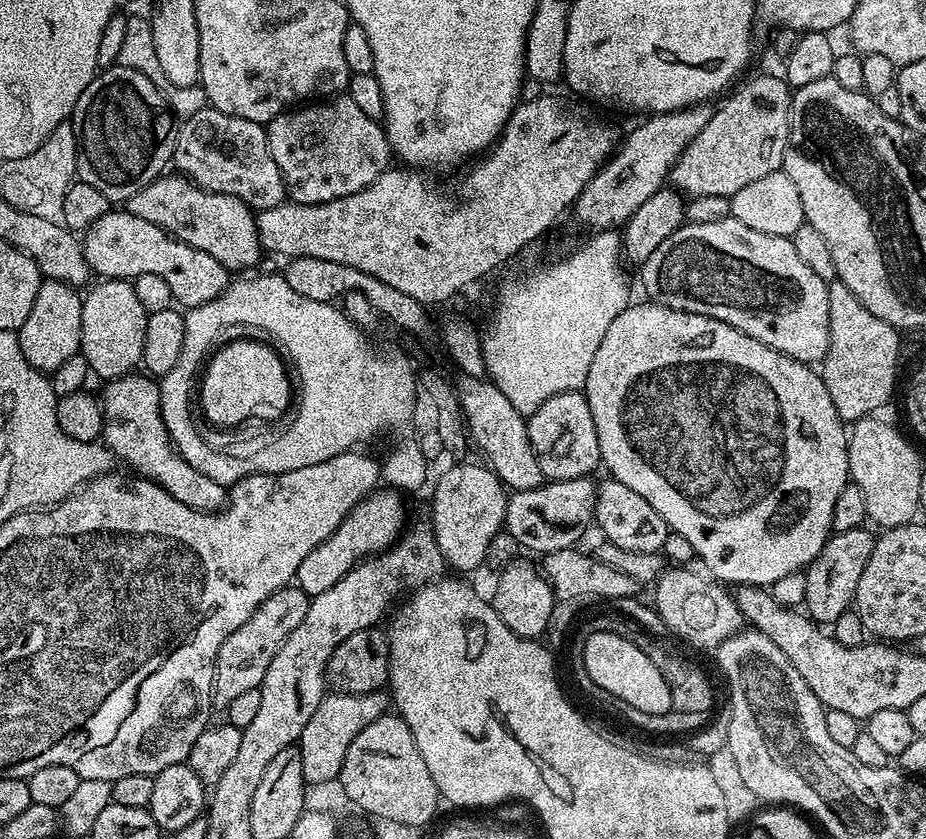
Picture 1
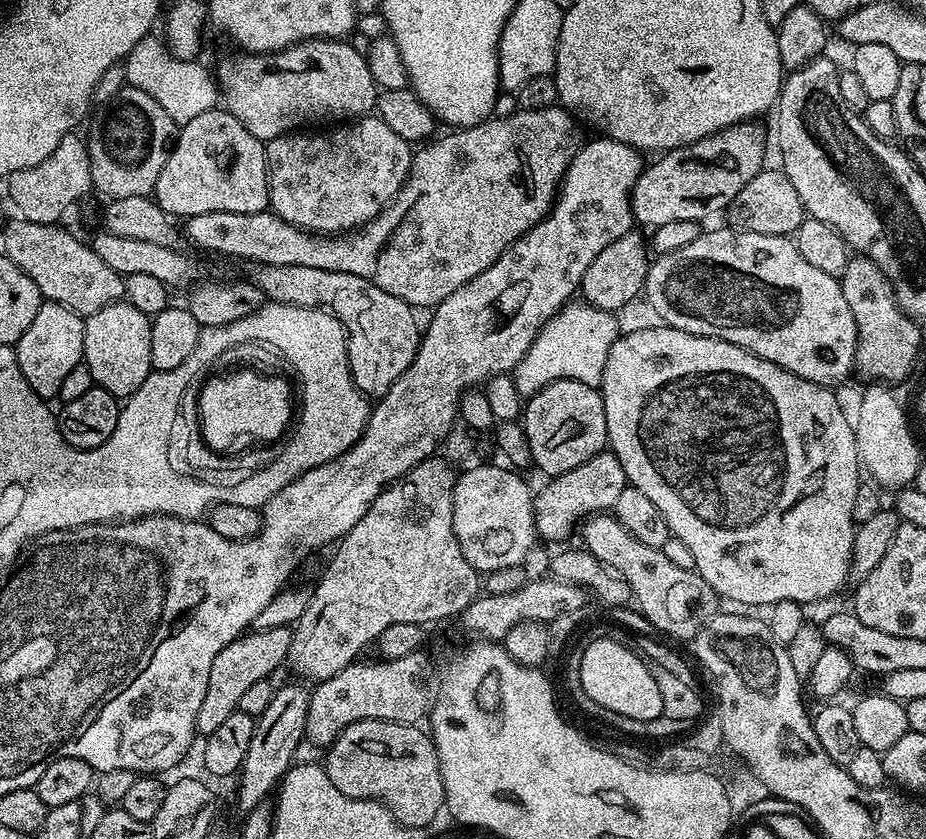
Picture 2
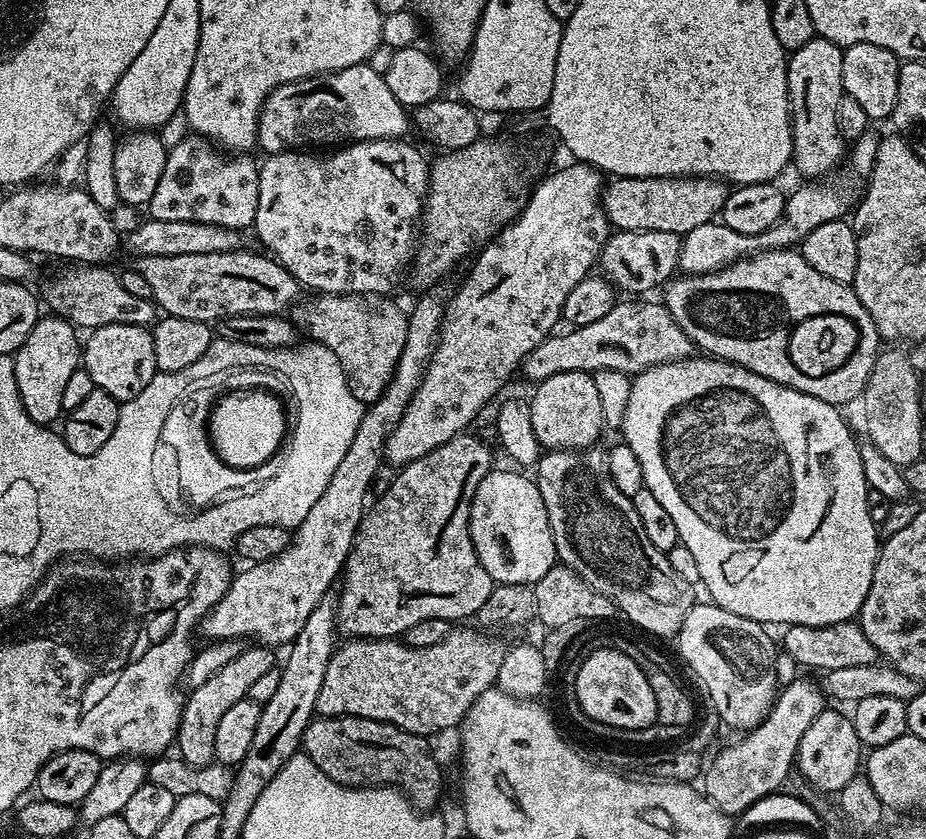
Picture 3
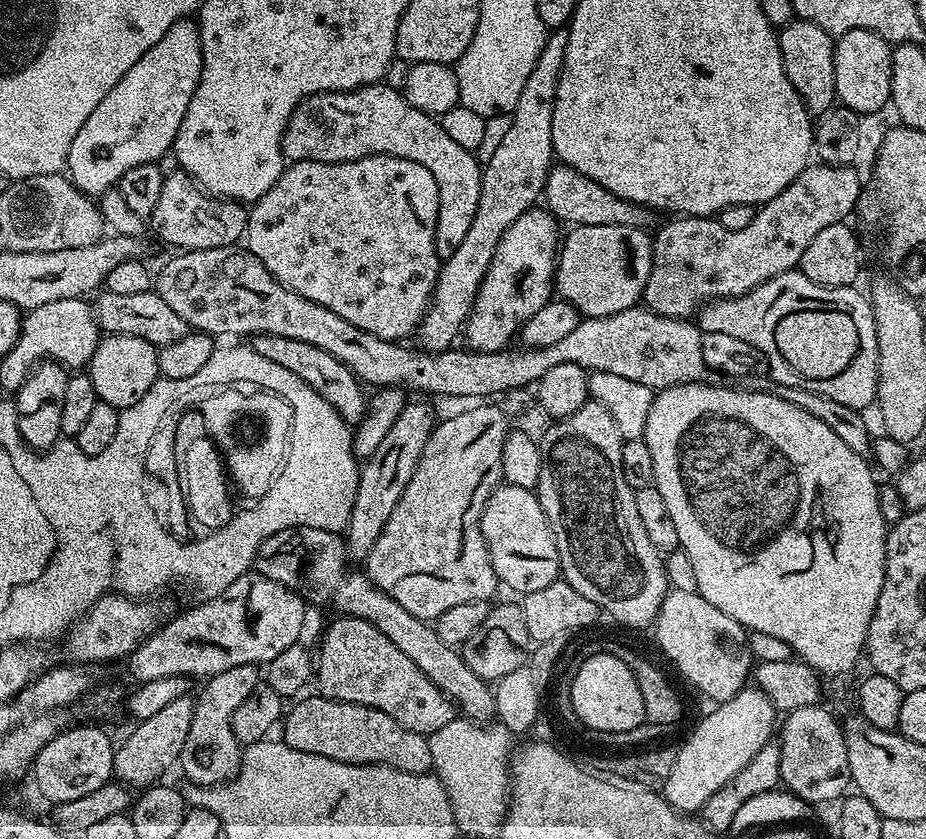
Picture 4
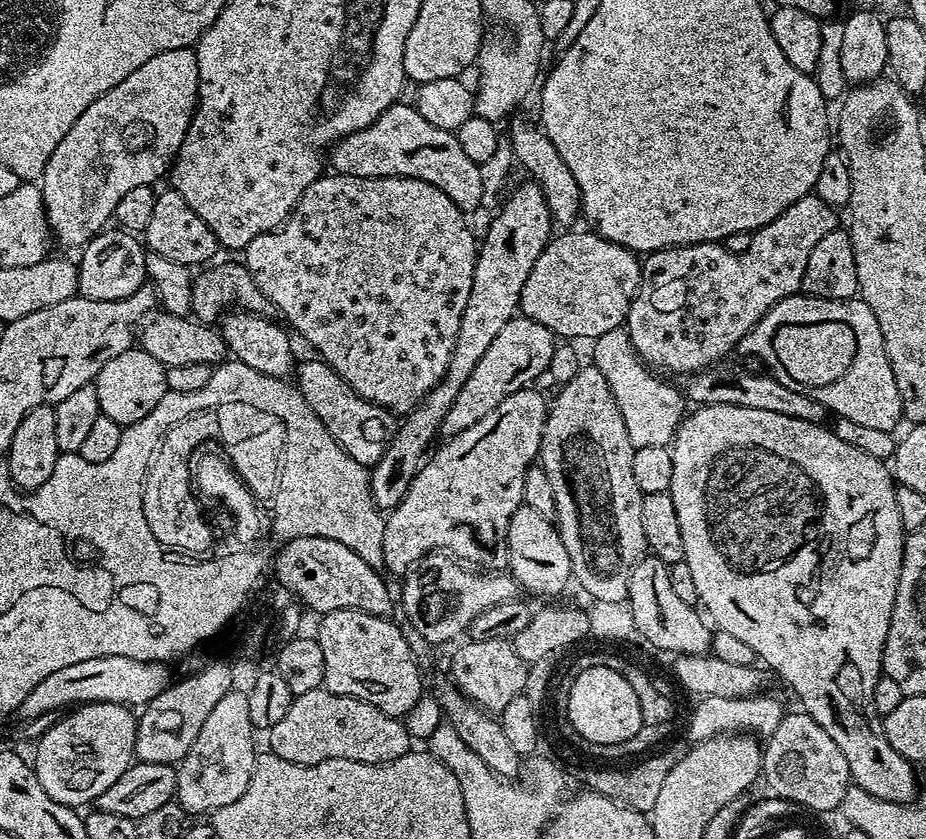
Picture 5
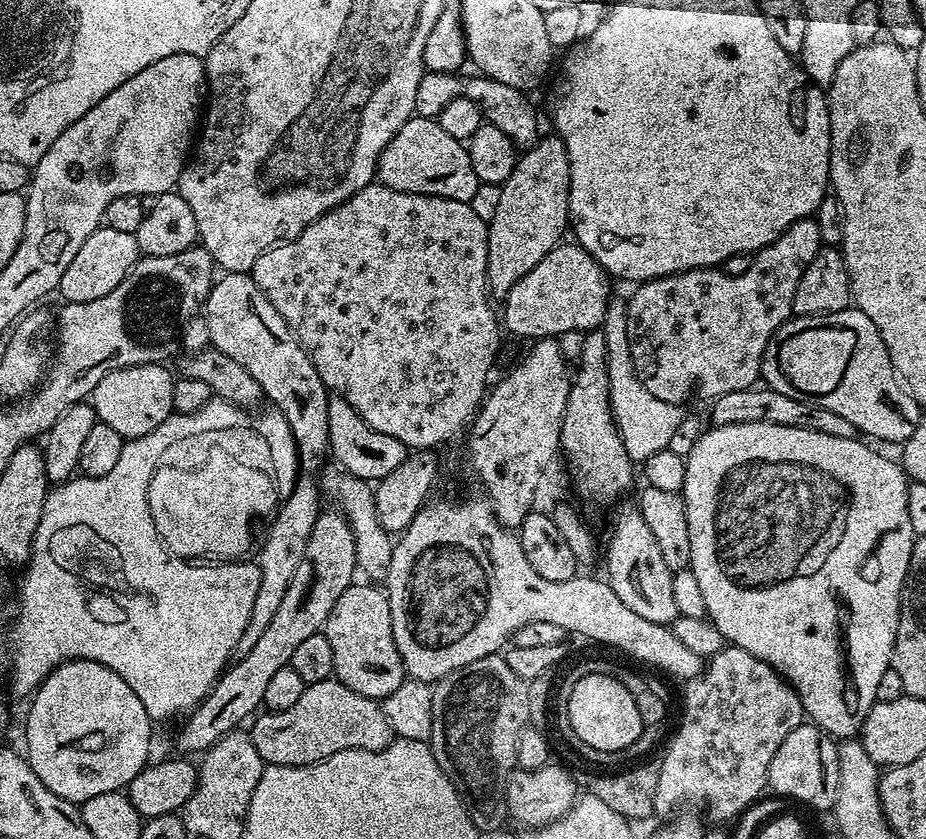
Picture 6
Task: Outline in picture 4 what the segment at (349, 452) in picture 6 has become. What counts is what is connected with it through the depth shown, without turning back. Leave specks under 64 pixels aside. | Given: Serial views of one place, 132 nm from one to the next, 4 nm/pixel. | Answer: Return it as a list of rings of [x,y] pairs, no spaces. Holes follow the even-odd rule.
[[[278,334],[253,336],[250,347],[258,350],[258,354],[262,354],[265,358],[270,358],[270,362],[278,362],[278,366],[298,374],[298,378],[302,378],[306,386],[310,386],[322,398],[326,398],[330,406],[334,406],[334,410],[344,419],[345,424],[356,426],[364,419],[366,392],[364,396],[363,390],[365,389],[356,375],[342,362],[338,362],[338,358],[334,358],[334,354],[326,354],[326,350],[318,350],[318,346],[310,346],[308,342],[294,342],[294,338],[278,338]]]

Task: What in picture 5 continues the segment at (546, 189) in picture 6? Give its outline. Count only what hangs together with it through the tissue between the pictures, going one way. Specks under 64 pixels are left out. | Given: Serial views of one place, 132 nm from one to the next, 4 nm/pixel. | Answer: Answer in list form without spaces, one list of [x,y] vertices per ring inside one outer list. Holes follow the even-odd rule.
[[[526,182],[510,192],[495,209],[496,217],[489,222],[488,233],[479,241],[470,298],[466,298],[466,310],[462,310],[462,326],[458,326],[458,338],[454,342],[446,374],[438,386],[427,392],[418,406],[399,421],[394,438],[386,446],[386,454],[382,454],[377,464],[371,465],[370,490],[381,510],[396,508],[398,502],[402,502],[406,490],[410,490],[410,482],[414,482],[418,470],[429,455],[433,447],[432,439],[437,439],[442,426],[442,418],[446,418],[454,398],[458,398],[458,390],[462,390],[466,378],[470,378],[470,370],[478,366],[482,354],[486,354],[490,342],[494,342],[502,326],[506,326],[506,322],[517,315],[522,286],[526,286],[526,278],[530,278],[530,270],[534,270],[538,254],[542,254],[553,235],[554,221],[539,185]]]

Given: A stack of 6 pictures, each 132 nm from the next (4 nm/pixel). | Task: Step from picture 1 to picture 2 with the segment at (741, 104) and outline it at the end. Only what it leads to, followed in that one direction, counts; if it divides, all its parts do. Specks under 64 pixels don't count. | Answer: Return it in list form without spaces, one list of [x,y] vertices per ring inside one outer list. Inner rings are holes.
[[[737,126],[724,128],[720,132],[710,134],[693,144],[675,148],[657,155],[656,160],[647,165],[641,172],[638,182],[632,188],[632,219],[637,225],[649,224],[649,229],[656,229],[666,222],[688,222],[690,220],[707,221],[707,216],[715,212],[723,213],[728,203],[736,197],[738,190],[750,182],[765,167],[764,132],[756,126]]]

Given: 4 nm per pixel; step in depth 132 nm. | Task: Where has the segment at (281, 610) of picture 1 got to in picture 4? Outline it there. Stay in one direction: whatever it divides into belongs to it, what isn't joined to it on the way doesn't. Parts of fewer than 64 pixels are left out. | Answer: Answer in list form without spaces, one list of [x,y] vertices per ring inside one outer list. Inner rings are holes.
[[[255,664],[236,666],[234,670],[224,670],[222,674],[207,677],[200,696],[195,697],[196,709],[194,718],[190,722],[190,734],[186,734],[186,742],[182,746],[182,754],[178,761],[178,768],[184,771],[184,780],[190,784],[202,787],[214,787],[227,784],[240,771],[240,757],[242,746],[238,738],[234,738],[232,719],[234,710],[250,698],[254,689],[261,687],[262,672]]]

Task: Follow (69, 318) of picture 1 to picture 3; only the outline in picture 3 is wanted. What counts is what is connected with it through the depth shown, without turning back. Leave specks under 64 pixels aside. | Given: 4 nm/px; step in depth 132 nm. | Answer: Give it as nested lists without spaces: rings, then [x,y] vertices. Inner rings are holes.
[[[44,314],[14,353],[12,365],[14,378],[18,382],[18,394],[26,414],[30,414],[34,422],[45,426],[55,425],[55,420],[57,423],[65,411],[62,390],[66,388],[70,374],[74,374],[74,370],[82,364],[82,340],[76,335],[77,329],[63,316]]]

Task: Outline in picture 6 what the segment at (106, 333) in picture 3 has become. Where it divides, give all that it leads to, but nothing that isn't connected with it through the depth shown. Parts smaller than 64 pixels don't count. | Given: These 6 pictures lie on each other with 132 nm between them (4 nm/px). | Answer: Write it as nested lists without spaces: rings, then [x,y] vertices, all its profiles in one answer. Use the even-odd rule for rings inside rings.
[[[164,364],[126,366],[106,374],[106,378],[94,386],[90,403],[99,423],[111,426],[125,441],[133,440],[142,438],[142,434],[150,434],[150,430],[158,430],[158,426],[172,415],[175,385],[174,372],[172,376]]]

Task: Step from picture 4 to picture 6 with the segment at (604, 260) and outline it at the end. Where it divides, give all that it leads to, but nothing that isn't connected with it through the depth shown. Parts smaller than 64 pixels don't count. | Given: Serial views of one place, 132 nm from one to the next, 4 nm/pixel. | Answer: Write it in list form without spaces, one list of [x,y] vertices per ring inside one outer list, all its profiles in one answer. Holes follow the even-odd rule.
[[[561,242],[556,245],[530,274],[526,274],[508,295],[503,297],[502,324],[516,336],[529,336],[529,341],[535,342],[545,338],[558,338],[567,332],[591,332],[599,329],[608,313],[610,297],[608,297],[608,283],[610,277],[602,265],[584,248],[575,242]]]

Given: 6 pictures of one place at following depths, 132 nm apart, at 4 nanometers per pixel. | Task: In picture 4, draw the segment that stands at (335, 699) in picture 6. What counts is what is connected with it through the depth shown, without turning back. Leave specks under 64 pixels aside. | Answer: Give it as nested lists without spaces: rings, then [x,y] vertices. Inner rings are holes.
[[[319,694],[307,696],[297,699],[293,703],[297,704],[287,709],[282,720],[282,739],[294,750],[318,754],[322,758],[347,764],[381,764],[387,768],[402,770],[406,774],[432,772],[427,736],[414,730],[406,730],[406,726],[377,708],[341,700],[327,700]]]

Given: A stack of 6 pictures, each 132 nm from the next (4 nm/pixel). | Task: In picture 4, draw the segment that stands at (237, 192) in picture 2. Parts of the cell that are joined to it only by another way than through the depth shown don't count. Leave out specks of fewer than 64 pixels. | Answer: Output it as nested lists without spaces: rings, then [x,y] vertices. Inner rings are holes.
[[[169,171],[162,182],[162,194],[158,194],[158,203],[150,217],[150,232],[162,243],[176,248],[172,250],[193,252],[235,245],[239,241],[236,239],[245,235],[248,226],[245,205],[201,194],[196,181],[187,172],[175,171]]]

